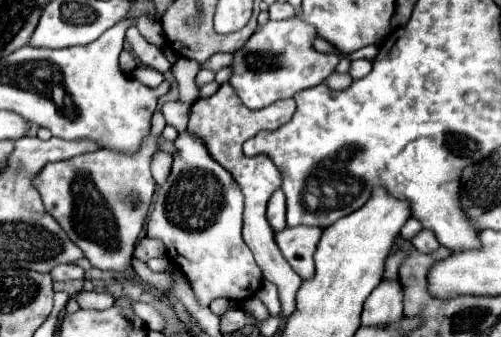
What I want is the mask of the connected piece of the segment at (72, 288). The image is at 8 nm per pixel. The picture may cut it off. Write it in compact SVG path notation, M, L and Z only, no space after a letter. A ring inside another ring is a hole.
M70 280L70 282L54 282L54 290L58 292L58 290L64 290L64 292L68 292L70 296L76 296L78 292L82 292L82 286L84 286L84 282L82 280Z

